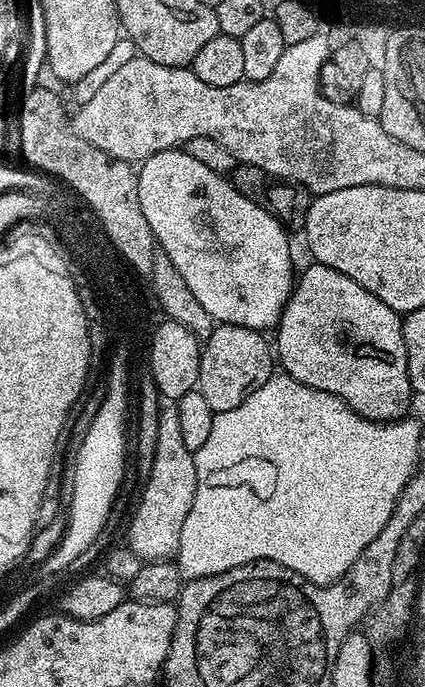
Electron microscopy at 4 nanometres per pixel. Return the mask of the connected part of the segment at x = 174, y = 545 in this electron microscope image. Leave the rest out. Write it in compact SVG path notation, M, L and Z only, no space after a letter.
M164 407L168 408L160 408L158 412L157 446L150 456L152 469L148 472L140 505L132 516L126 541L127 547L144 562L171 561L175 557L180 549L182 525L186 514L190 514L190 506L194 506L196 493L196 458L184 441L179 407Z

